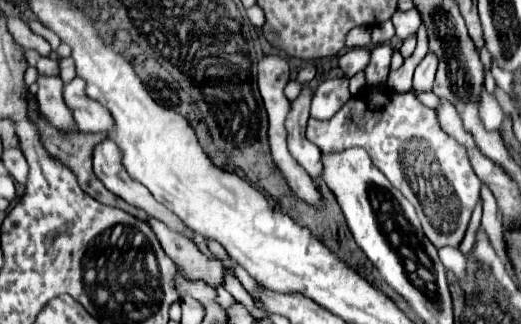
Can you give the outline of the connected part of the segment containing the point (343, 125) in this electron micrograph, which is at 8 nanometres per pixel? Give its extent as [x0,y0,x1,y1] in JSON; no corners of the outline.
[307,90,479,248]

